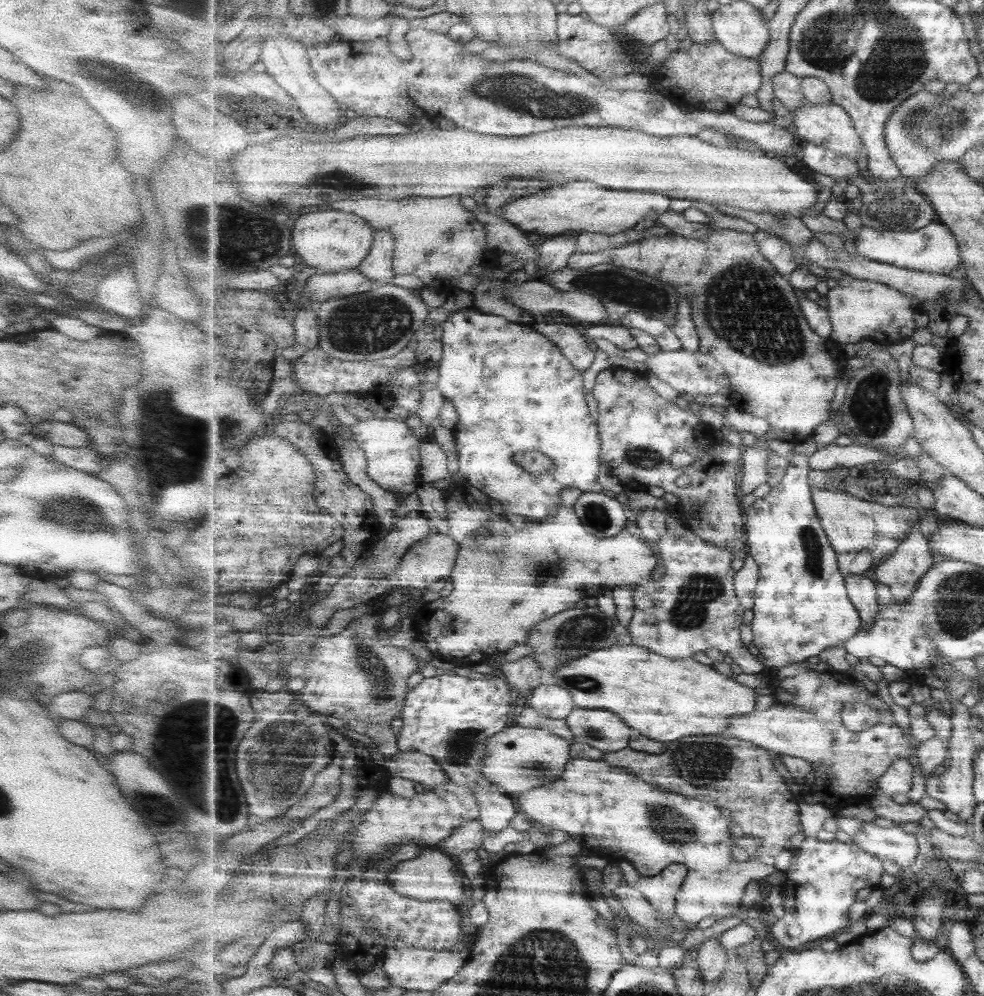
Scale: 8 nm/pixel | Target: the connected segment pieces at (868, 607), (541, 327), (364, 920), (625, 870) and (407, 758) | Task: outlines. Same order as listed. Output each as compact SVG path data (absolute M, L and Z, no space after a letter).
M862 574L845 576L849 600L853 601L859 610L864 628L871 628L877 620L880 605L877 600L877 584L875 580Z
M536 321L535 330L549 337L549 340L552 340L581 372L589 370L595 362L597 349L575 326L553 322L538 324Z
M407 843L391 858L381 859L381 862L369 862L364 872L355 874L350 883L340 889L340 926L339 933L331 941L336 945L336 953L333 956L342 956L345 962L354 971L361 973L373 970L378 962L383 962L388 947L388 940L400 940L409 946L426 948L427 950L452 950L460 946L464 939L461 929L461 914L459 908L449 901L421 901L413 897L405 896L396 891L391 883L391 871L403 860L413 860L421 855L421 846L415 843Z
M627 860L617 864L622 870L622 878L629 886L641 891L645 898L659 911L663 918L676 916L676 896L682 889L687 868L673 864L661 872L661 876L646 877L637 872L636 866Z
M401 752L385 757L385 768L393 777L399 777L419 783L432 789L449 784L449 777L438 762L422 752Z

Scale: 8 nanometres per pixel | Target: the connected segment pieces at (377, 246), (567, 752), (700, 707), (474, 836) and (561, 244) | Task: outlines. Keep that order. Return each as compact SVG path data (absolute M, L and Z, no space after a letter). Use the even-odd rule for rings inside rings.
M379 229L375 232L376 237L373 240L371 251L358 270L375 284L386 285L395 278L396 274L393 271L393 260L397 240L387 229Z
M509 727L497 733L487 743L488 757L484 760L481 772L485 780L493 782L499 792L516 797L522 792L553 784L561 779L572 759L573 744L561 736L542 729Z
M612 642L607 648L562 666L552 684L572 692L575 709L611 710L631 728L657 742L675 742L685 736L721 736L729 722L739 714L751 714L757 704L757 692L721 674L713 665L697 660L671 660L641 645Z
M480 820L460 826L453 835L444 840L437 848L443 853L457 859L463 853L476 851L484 847L489 834L482 827Z
M562 235L539 245L541 252L541 269L551 271L563 271L568 267L569 260L577 252L576 235Z

